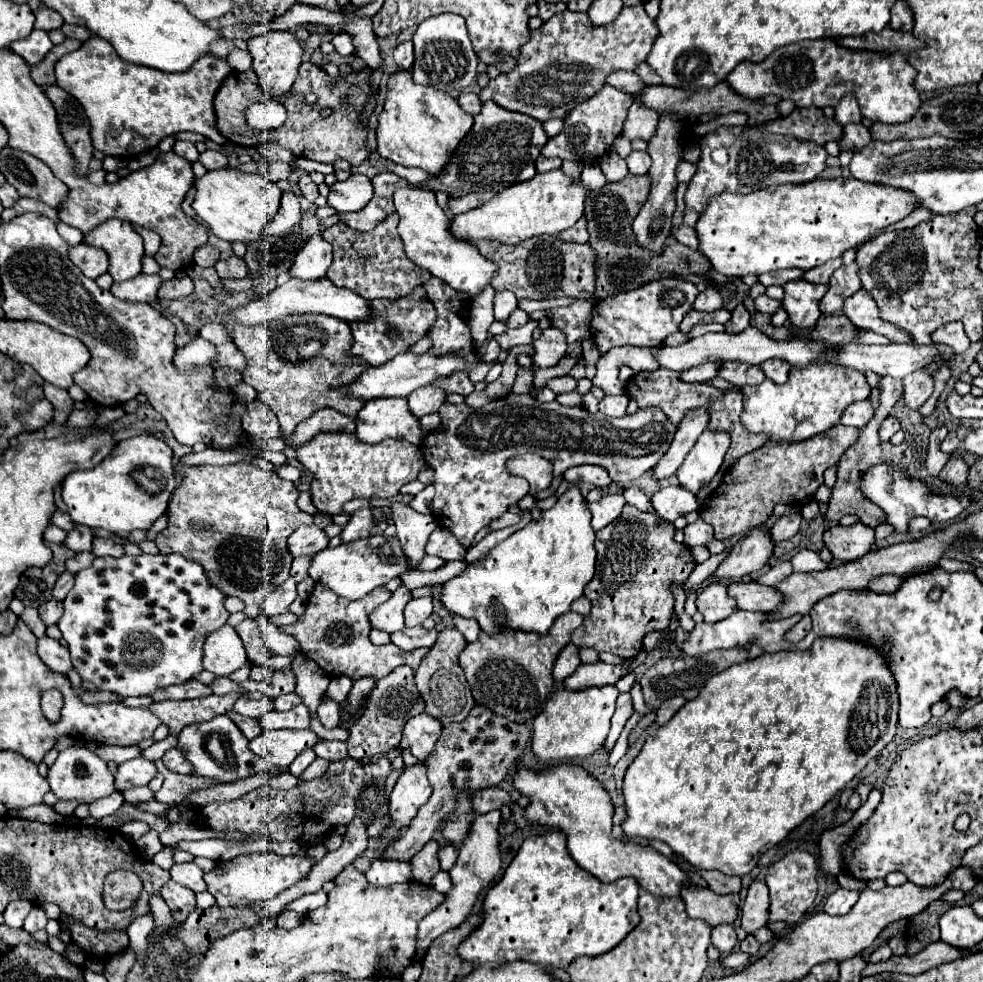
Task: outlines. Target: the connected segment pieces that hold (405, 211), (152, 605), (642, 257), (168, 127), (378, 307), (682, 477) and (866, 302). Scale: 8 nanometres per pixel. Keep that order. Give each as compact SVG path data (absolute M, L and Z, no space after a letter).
M399 188L393 194L395 210L399 214L399 236L405 244L407 256L421 268L427 268L433 276L441 278L455 290L467 292L471 298L477 296L495 276L495 264L479 254L469 242L457 242L449 234L449 218L435 200L435 192L423 188Z
M181 554L95 558L91 568L75 574L75 586L63 600L65 612L57 626L69 646L73 668L87 686L119 696L151 696L159 688L183 684L203 672L203 642L229 618L223 600L225 594L207 580L203 568Z
M627 174L619 182L607 182L603 188L593 190L585 200L585 218L589 222L591 248L597 252L597 296L607 298L611 294L619 294L621 290L633 290L635 286L643 286L653 282L665 274L705 274L711 264L707 264L707 256L699 250L691 250L671 238L669 254L645 254L643 248L637 246L635 236L631 232L631 222L635 220L639 208L647 200L647 190L651 190L651 176L635 176Z
M91 36L83 46L65 54L55 64L57 84L75 96L87 112L91 140L107 156L135 158L137 154L157 148L157 144L177 132L197 132L215 144L227 144L217 130L213 98L231 68L215 56L201 56L189 72L167 74L147 66L131 64L99 36Z
M417 286L409 296L401 296L399 300L371 300L371 316L367 320L349 324L353 334L353 344L349 348L351 356L359 356L371 366L385 364L393 356L401 352L409 352L409 348L427 336L429 328L435 324L437 312L435 306L425 298L423 286Z
M705 430L677 470L679 486L687 488L693 494L705 488L721 468L727 448L729 448L727 432Z
M861 288L855 296L847 298L845 300L845 306L843 306L843 314L859 328L867 328L867 330L873 330L881 336L887 336L891 342L895 344L915 344L913 336L903 328L897 328L895 324L891 322L885 322L881 320L879 312L877 312L877 304L875 300Z

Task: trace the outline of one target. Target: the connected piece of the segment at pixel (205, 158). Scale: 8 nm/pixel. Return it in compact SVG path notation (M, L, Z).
M205 150L199 156L199 162L207 168L207 170L221 170L227 166L227 156L223 152L215 152L215 150Z

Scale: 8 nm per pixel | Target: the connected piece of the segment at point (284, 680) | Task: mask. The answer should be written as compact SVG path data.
M291 668L277 670L269 682L255 682L255 680L245 680L243 688L247 692L263 692L269 698L277 698L281 694L289 694L295 688L295 678Z

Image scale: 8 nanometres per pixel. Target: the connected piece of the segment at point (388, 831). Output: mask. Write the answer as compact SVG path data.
M425 762L407 768L399 776L389 796L389 824L381 832L379 838L381 844L389 846L395 840L395 836L411 824L417 810L429 800L429 796L431 796L431 784L425 774Z

